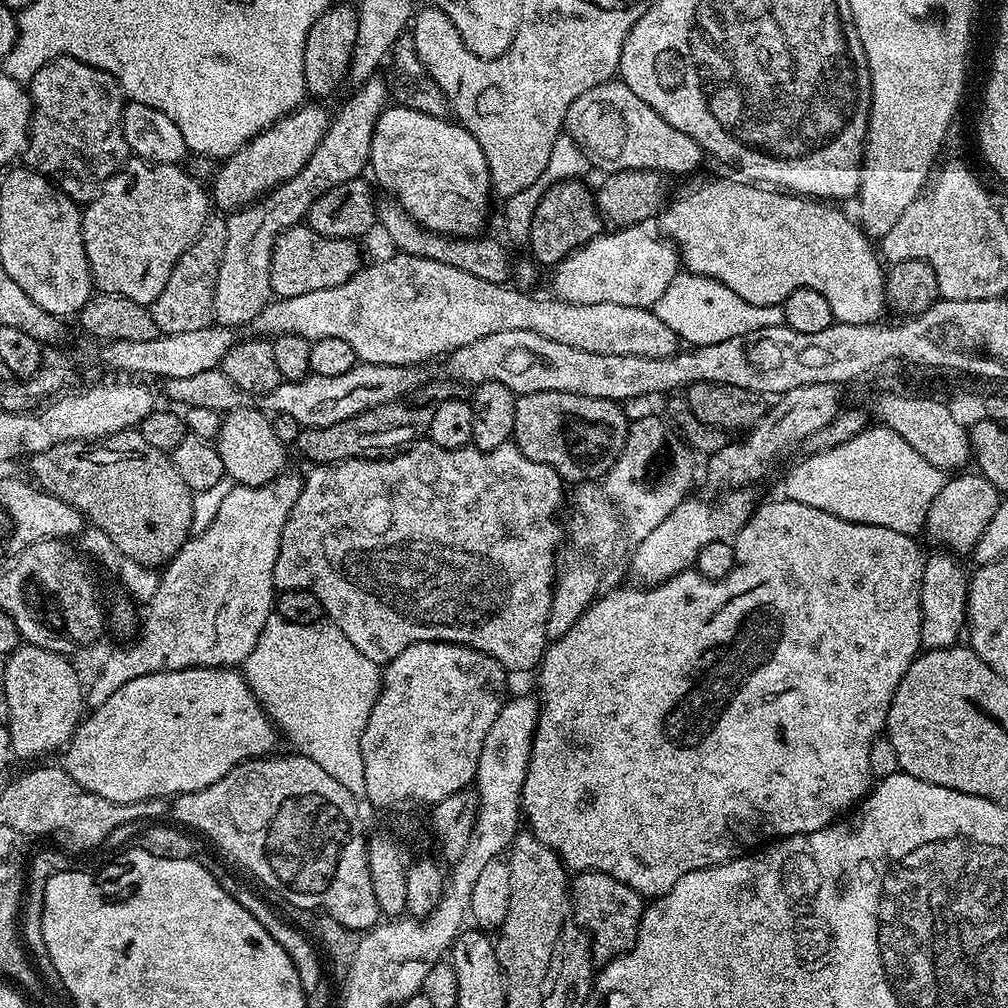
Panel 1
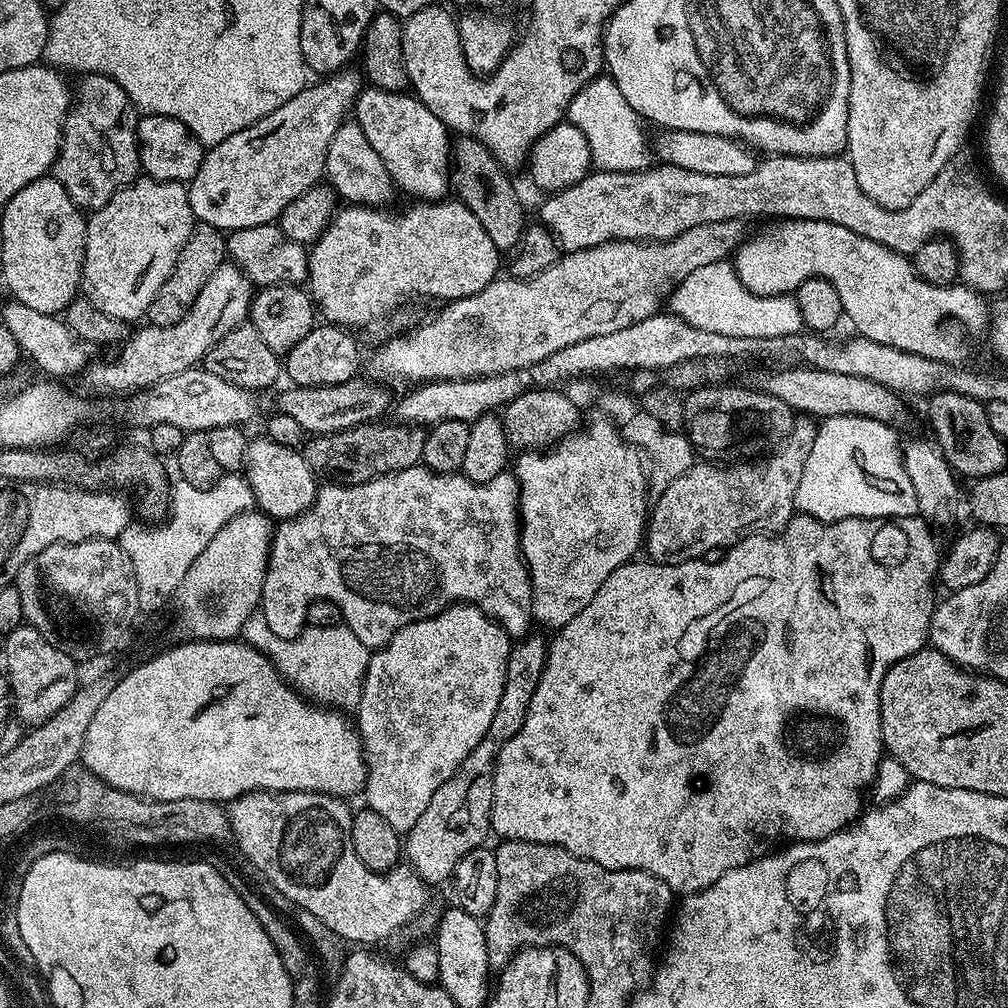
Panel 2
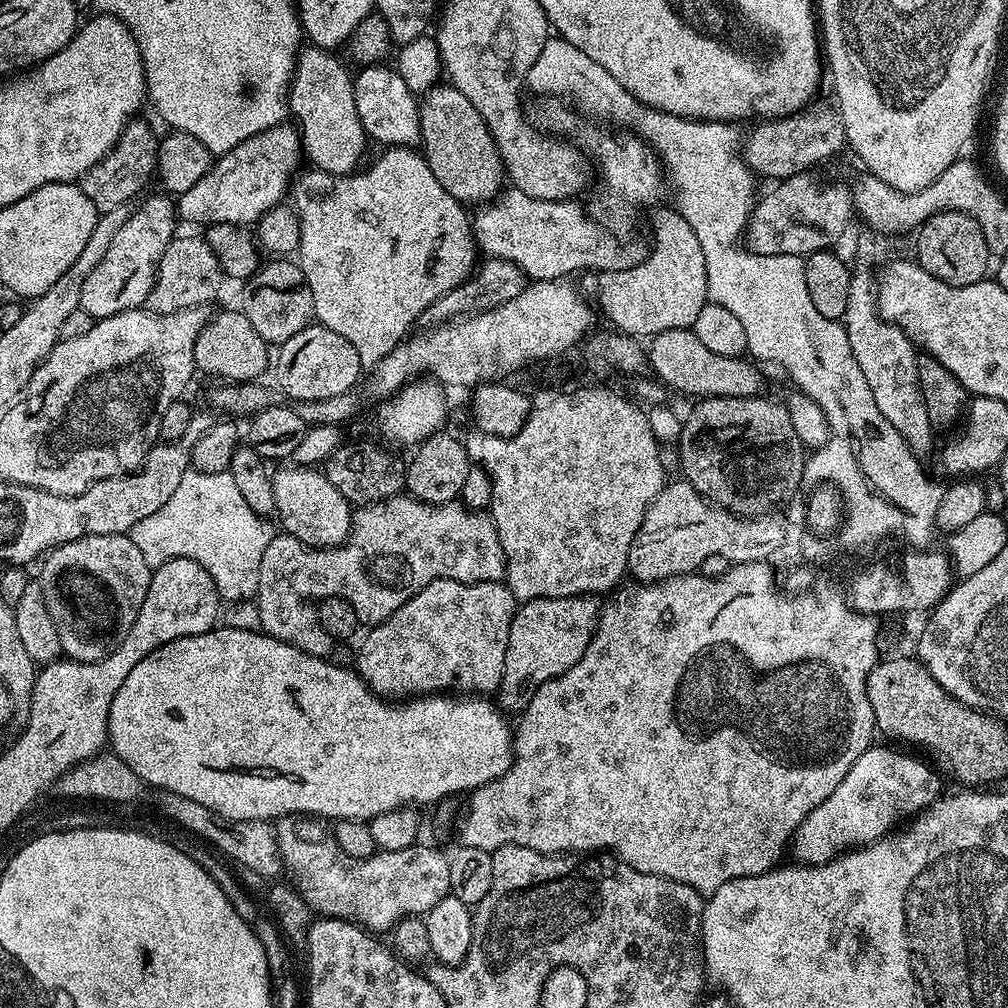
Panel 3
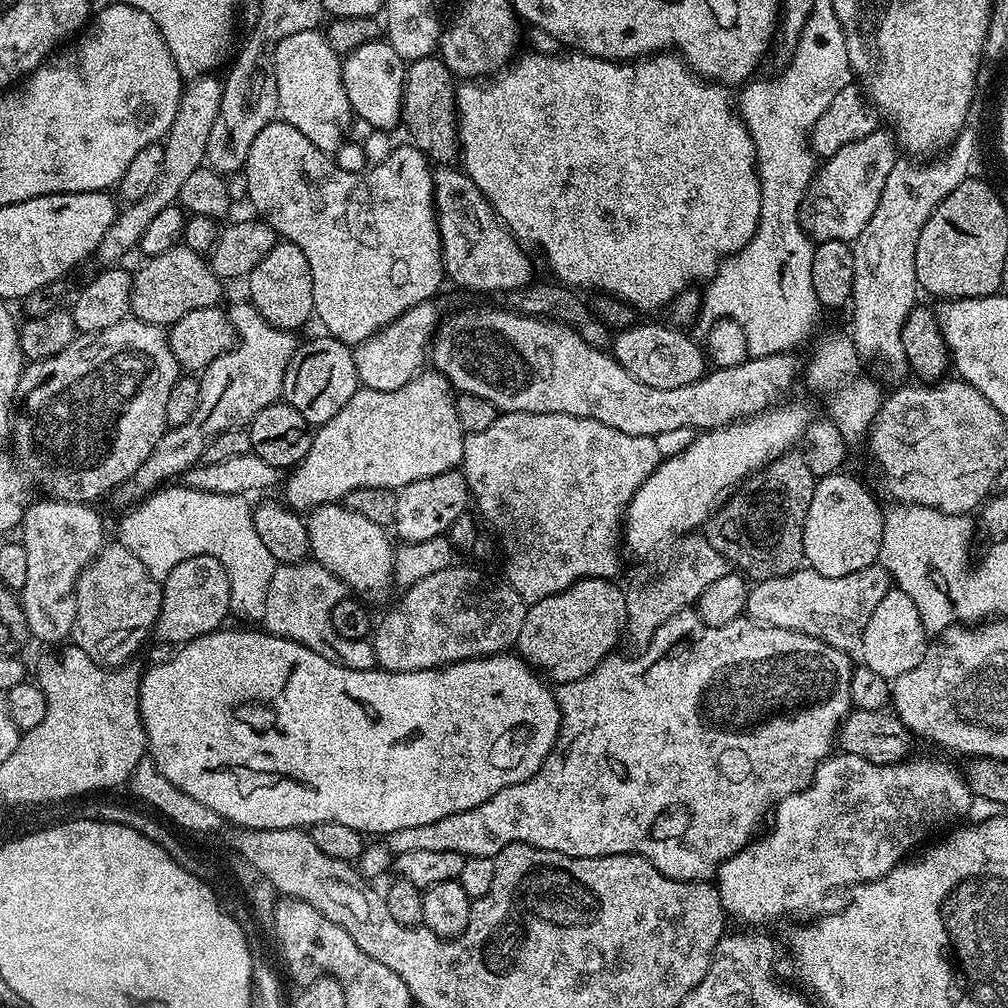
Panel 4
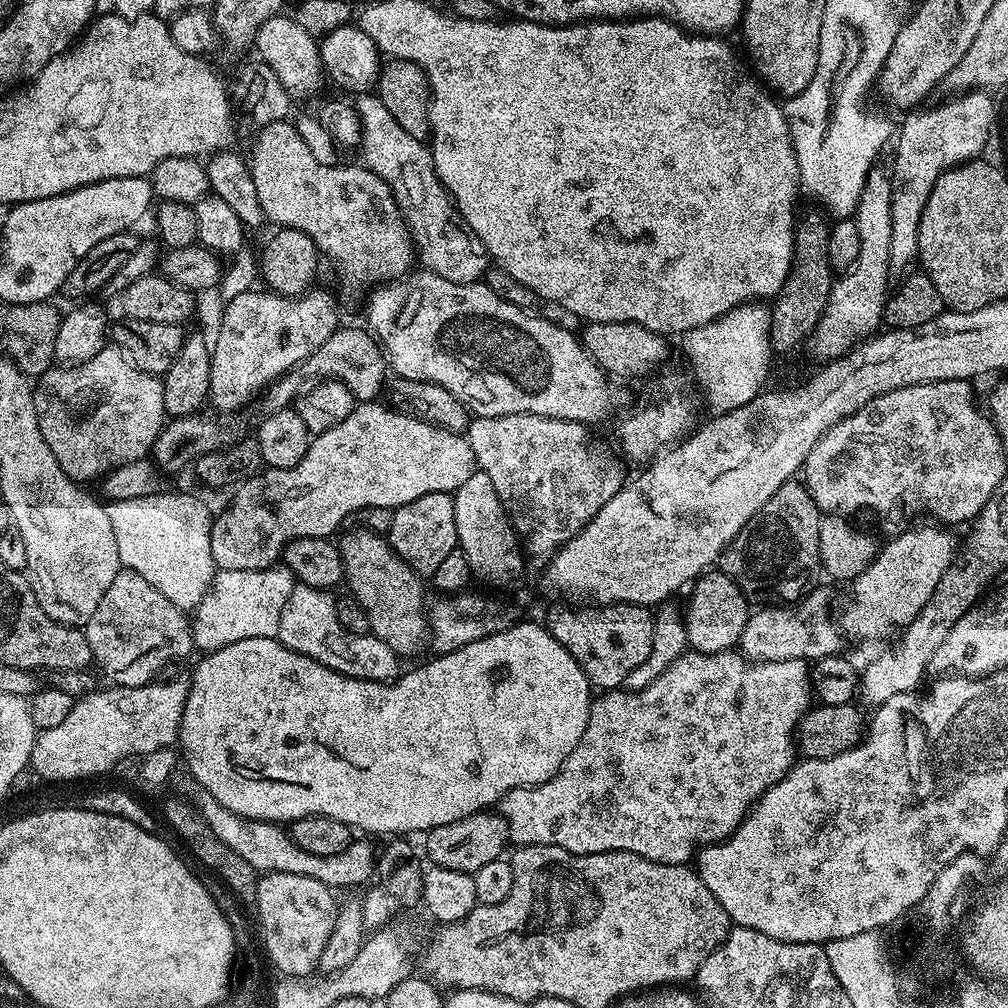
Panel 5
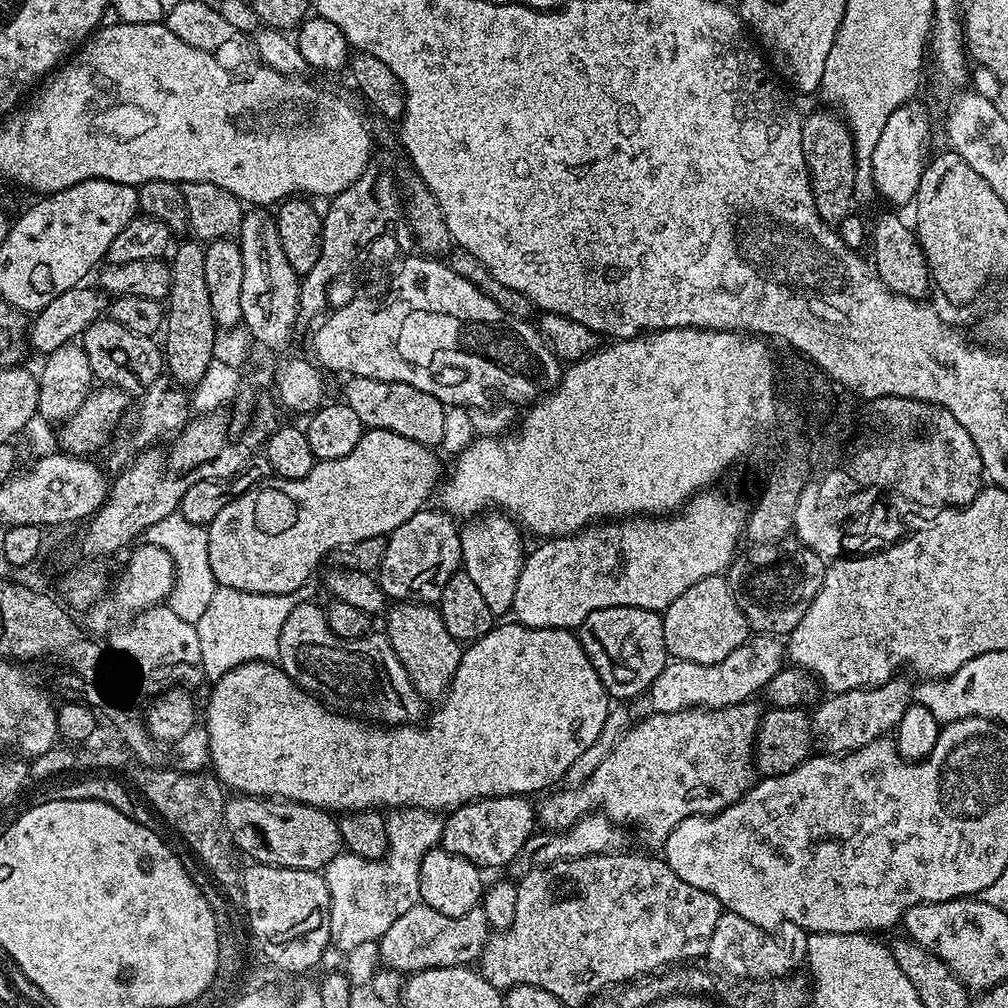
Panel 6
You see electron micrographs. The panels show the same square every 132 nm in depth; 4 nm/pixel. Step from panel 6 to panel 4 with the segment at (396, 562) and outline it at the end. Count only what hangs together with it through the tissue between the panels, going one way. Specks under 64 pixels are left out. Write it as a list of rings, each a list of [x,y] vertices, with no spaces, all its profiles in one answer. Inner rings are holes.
[[[453,470],[434,474],[430,478],[418,478],[397,492],[397,514],[394,530],[407,544],[417,544],[444,536],[462,513],[469,511],[470,493],[463,471]]]

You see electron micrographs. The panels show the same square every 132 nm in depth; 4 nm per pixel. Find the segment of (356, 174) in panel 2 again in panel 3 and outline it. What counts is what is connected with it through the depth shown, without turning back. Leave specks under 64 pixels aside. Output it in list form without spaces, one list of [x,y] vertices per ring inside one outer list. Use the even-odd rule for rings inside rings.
[[[315,46],[301,49],[289,85],[289,113],[301,136],[301,151],[317,171],[351,175],[359,164],[368,135],[354,101],[353,77],[331,51]]]

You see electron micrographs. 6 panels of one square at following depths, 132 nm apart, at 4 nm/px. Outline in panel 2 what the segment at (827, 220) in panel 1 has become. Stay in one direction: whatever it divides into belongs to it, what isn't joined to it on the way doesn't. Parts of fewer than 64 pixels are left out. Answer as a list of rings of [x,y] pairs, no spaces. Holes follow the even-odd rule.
[[[781,219],[777,228],[770,232],[764,233],[757,240],[751,238],[745,239],[740,247],[734,253],[734,267],[736,269],[736,277],[742,282],[742,286],[746,286],[746,290],[750,290],[759,296],[782,296],[785,294],[795,293],[797,288],[802,286],[808,279],[826,279],[833,284],[837,290],[838,296],[841,298],[841,306],[843,315],[846,320],[856,327],[855,331],[859,335],[870,338],[874,342],[882,342],[882,346],[894,346],[903,352],[910,354],[918,354],[922,358],[930,358],[937,360],[943,364],[963,365],[964,359],[972,352],[972,343],[976,339],[983,337],[987,333],[990,323],[990,304],[987,304],[985,297],[981,293],[976,292],[973,288],[965,286],[963,283],[957,282],[947,284],[946,286],[934,286],[930,282],[926,282],[916,273],[916,265],[905,253],[895,252],[886,246],[882,246],[878,242],[870,242],[870,238],[862,238],[858,234],[854,234],[854,230],[846,230],[846,226],[838,226],[834,222],[826,222],[825,220],[786,220]]]

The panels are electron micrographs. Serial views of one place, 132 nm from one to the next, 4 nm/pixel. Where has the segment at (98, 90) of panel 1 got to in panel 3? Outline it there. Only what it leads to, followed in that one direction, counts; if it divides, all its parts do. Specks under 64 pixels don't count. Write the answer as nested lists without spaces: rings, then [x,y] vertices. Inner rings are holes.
[[[140,119],[129,120],[116,145],[78,181],[86,198],[90,198],[90,202],[94,202],[97,213],[109,212],[118,206],[135,201],[141,195],[139,192],[147,186],[148,179],[151,176],[153,179],[156,172],[158,135],[156,136],[155,130],[146,121]]]

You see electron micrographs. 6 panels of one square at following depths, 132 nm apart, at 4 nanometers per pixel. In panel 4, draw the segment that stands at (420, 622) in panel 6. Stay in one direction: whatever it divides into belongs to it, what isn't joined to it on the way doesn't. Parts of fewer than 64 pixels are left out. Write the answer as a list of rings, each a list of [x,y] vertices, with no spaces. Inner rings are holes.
[[[343,503],[317,504],[307,513],[308,549],[313,561],[321,564],[330,574],[334,574],[345,586],[355,593],[368,596],[380,596],[388,587],[394,584],[394,544],[388,541],[386,528],[376,525],[370,519],[363,517],[352,509],[345,507]]]

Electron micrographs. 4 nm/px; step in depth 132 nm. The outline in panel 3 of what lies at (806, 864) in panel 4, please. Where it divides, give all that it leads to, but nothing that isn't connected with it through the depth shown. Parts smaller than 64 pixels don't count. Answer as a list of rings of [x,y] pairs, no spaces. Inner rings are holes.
[[[879,746],[867,748],[858,758],[858,762],[850,766],[842,782],[838,782],[834,794],[830,794],[826,802],[810,810],[808,817],[797,826],[796,835],[790,841],[790,852],[796,855],[793,857],[801,864],[825,864],[849,850],[863,848],[865,844],[873,844],[874,841],[888,835],[897,826],[903,825],[905,821],[915,816],[917,812],[933,804],[941,795],[939,780],[941,777],[931,767],[928,768],[888,768],[886,749]]]

